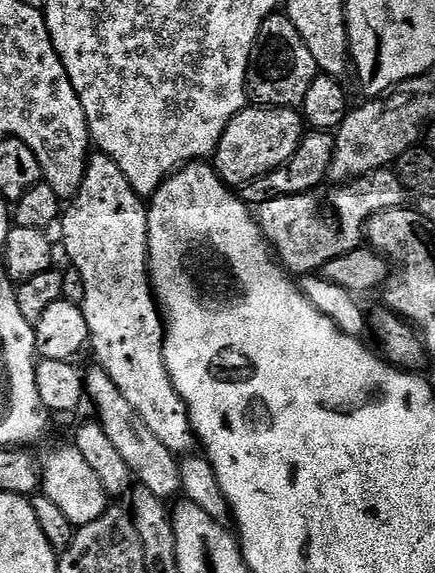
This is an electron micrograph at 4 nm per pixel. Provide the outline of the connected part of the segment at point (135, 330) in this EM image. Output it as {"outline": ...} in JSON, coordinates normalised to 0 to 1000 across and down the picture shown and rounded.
{"outline":[[[230,265],[207,271],[195,309],[175,342],[156,351],[138,379],[145,415],[138,431],[159,445],[166,473],[191,485],[195,525],[184,531],[200,555],[205,578],[202,606],[214,607],[221,634],[255,653],[255,667],[274,674],[283,695],[301,702],[310,723],[338,736],[347,757],[402,792],[434,792],[446,787],[448,763],[444,740],[434,733],[434,710],[421,702],[411,681],[389,658],[379,637],[379,578],[361,525],[343,492],[343,396],[338,394],[336,358],[315,333],[283,311],[283,297],[264,290],[260,277]]]}

